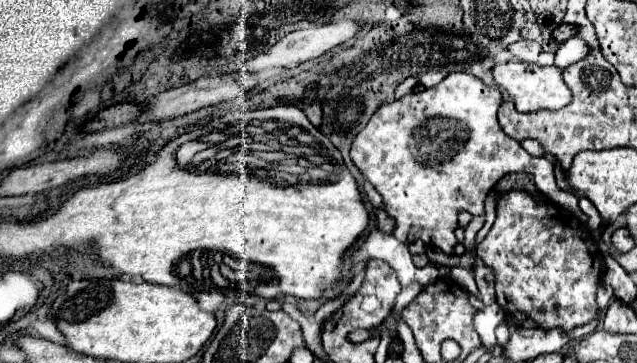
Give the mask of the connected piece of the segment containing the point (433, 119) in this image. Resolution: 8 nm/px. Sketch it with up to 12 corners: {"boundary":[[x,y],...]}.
{"boundary":[[454,71],[372,115],[350,157],[394,237],[454,255],[505,175],[572,211],[552,163]]}

